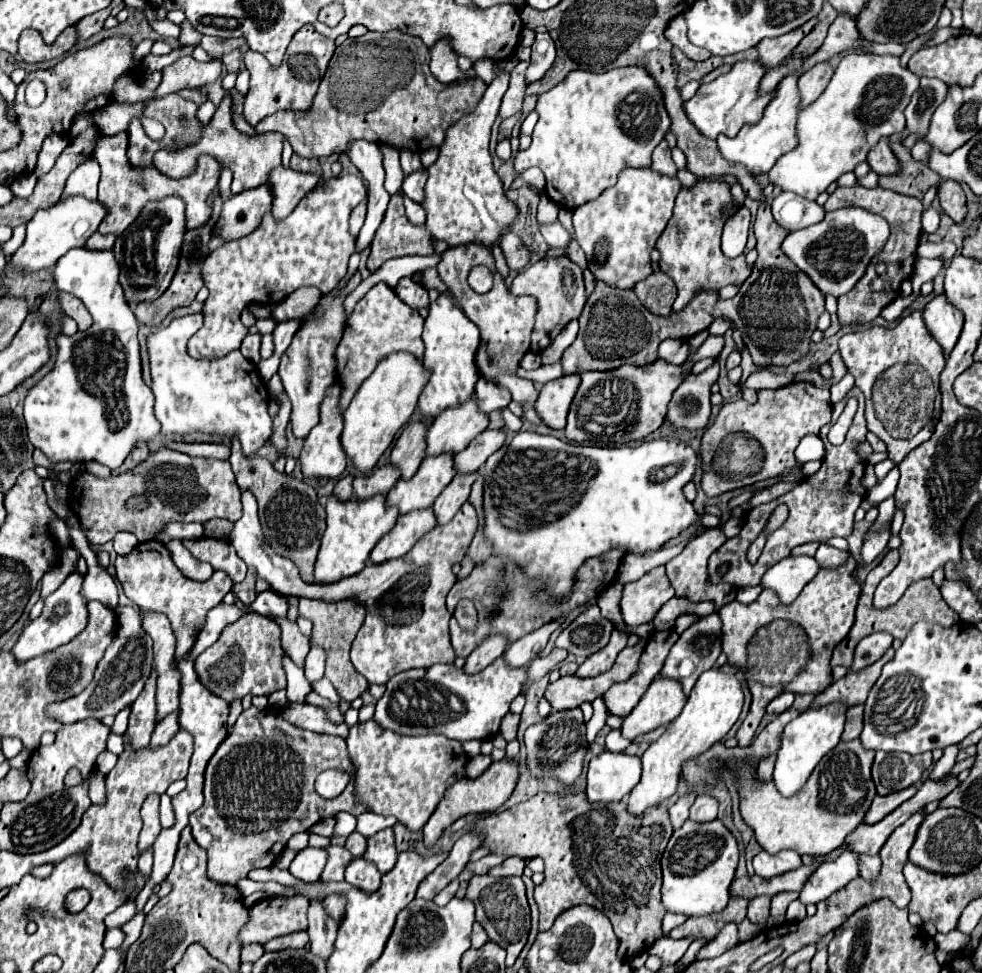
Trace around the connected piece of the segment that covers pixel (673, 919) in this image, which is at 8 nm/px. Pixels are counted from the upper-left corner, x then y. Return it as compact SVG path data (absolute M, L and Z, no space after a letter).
M667 912L665 918L663 918L663 930L665 930L665 932L671 932L675 926L683 924L685 920L687 920L687 918L681 916L681 914L671 914L671 912Z

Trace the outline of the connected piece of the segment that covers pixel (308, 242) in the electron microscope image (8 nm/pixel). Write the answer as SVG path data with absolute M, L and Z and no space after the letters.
M341 174L341 176L329 178L323 184L319 184L313 192L309 192L287 218L277 220L273 218L271 212L267 212L261 224L251 234L233 242L225 242L221 248L211 252L203 264L203 284L209 290L209 298L203 304L205 324L187 344L191 358L215 360L237 350L248 334L248 329L243 329L239 316L249 304L277 306L301 286L317 286L323 294L331 292L337 286L337 282L347 274L349 256L355 252L355 246L353 246L355 238L349 232L349 217L351 210L365 196L367 196L367 188L361 182L361 176Z

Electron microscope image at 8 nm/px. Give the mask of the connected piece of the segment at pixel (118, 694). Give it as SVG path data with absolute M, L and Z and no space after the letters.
M119 606L115 608L117 614L117 632L109 648L105 650L103 658L97 664L93 682L79 694L65 702L55 702L49 706L49 714L63 722L73 724L85 718L103 718L103 716L117 716L123 708L131 706L133 700L139 696L143 684L151 674L153 664L153 640L141 628L141 612L133 606Z

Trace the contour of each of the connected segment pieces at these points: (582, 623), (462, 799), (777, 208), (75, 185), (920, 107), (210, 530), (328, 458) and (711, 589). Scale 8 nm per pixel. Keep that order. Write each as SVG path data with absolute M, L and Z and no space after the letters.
M591 604L583 610L555 640L557 648L565 648L573 656L591 656L605 648L613 632L611 620L603 618L599 608Z
M503 758L499 762L493 762L479 778L475 780L469 780L469 778L463 778L463 780L457 780L453 786L447 788L443 800L437 804L435 812L431 814L429 822L425 824L423 832L425 832L425 844L427 846L433 846L437 842L437 838L441 836L441 832L451 826L455 820L467 816L467 814L481 814L481 812L491 812L491 810L497 810L505 800L509 800L509 796L513 794L515 790L515 784L519 780L519 764L517 760L509 760L509 758Z
M781 192L771 200L771 212L779 226L787 230L801 230L823 220L823 206L809 202L793 192Z
M87 158L67 180L65 196L81 194L91 200L97 198L97 182L99 182L99 164L93 158Z
M921 78L919 90L913 94L905 116L907 116L907 130L915 134L917 138L925 138L925 132L929 130L929 120L933 116L933 110L941 104L945 98L947 86L937 78Z
M212 519L204 524L205 536L228 537L232 531L233 523L225 519Z
M337 384L329 386L325 392L325 398L321 402L321 420L319 424L311 430L311 434L305 438L305 446L301 452L301 468L305 478L339 478L345 470L347 456L341 446L341 432L343 432L343 412L339 410L339 396L341 390Z
M709 528L701 536L697 536L693 542L689 542L679 556L675 556L671 562L665 564L667 578L669 578L671 586L675 588L675 596L677 598L687 598L693 604L709 600L709 602L715 604L715 612L719 612L719 608L723 608L725 604L735 600L735 588L731 584L709 584L709 574L707 574L707 560L709 560L709 556L721 544L725 544L725 540L727 538L721 532L721 528Z

